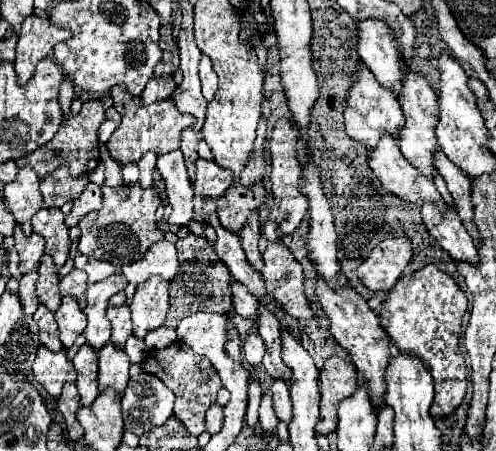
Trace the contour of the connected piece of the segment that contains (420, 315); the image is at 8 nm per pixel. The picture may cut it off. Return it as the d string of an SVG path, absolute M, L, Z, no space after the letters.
M425 265L423 269L401 277L389 291L379 313L379 323L391 335L393 345L399 351L419 355L423 365L431 371L435 381L435 399L431 405L431 415L447 417L461 403L467 393L467 365L459 349L459 333L463 325L463 315L467 311L467 297L457 287L453 277L439 271L435 265Z

